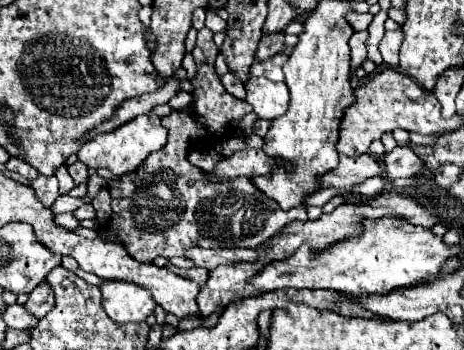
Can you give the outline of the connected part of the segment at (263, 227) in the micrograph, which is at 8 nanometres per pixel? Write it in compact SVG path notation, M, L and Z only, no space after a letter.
M204 27L204 29L198 31L198 41L196 41L192 55L194 55L194 61L196 61L196 67L198 67L194 79L190 81L192 87L194 87L192 93L190 93L194 101L186 109L178 109L178 111L172 111L168 117L162 117L162 123L168 129L166 147L152 153L136 171L122 175L122 177L108 183L108 191L112 195L112 209L114 209L112 217L110 217L110 229L120 235L128 253L136 261L152 261L160 255L162 257L184 257L186 251L192 249L192 247L210 247L210 249L216 249L216 247L250 247L250 249L254 249L256 245L264 243L272 235L280 233L288 223L292 223L296 219L300 219L300 221L308 219L306 207L292 207L290 211L282 211L280 205L274 199L268 199L248 177L212 181L212 179L206 177L206 173L200 167L196 167L188 161L190 143L194 147L198 137L206 137L208 131L228 129L234 123L242 121L244 115L252 111L252 107L246 101L240 101L234 95L230 95L224 89L224 85L220 83L220 75L214 69L218 47L212 39L210 29Z

